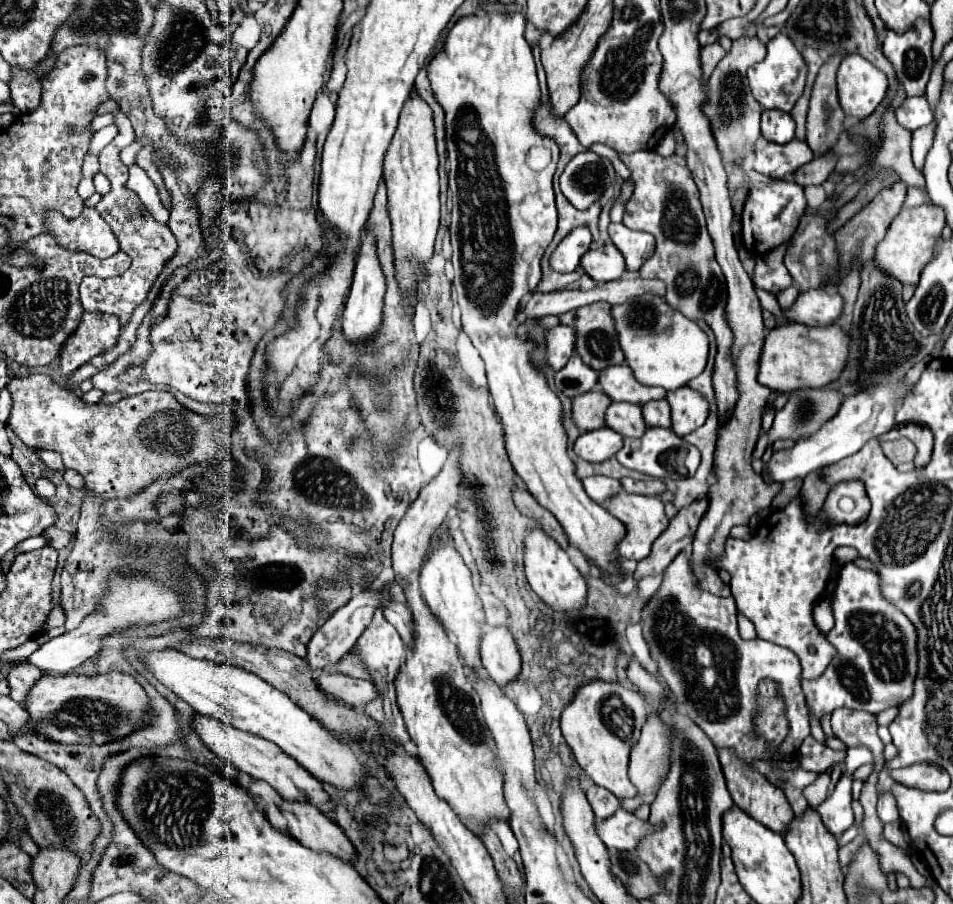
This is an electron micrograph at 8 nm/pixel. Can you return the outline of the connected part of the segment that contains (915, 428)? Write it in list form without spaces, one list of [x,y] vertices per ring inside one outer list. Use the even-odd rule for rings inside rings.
[[[896,424],[888,434],[884,434],[884,438],[878,438],[882,442],[886,440],[896,440],[896,438],[908,438],[914,446],[916,446],[916,458],[914,464],[916,468],[922,468],[932,454],[932,444],[934,444],[934,436],[926,426],[918,426],[918,424]]]

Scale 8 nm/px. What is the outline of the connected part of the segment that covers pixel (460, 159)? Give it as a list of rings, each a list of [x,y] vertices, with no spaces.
[[[514,12],[510,16],[502,16],[502,14],[472,14],[472,16],[464,16],[460,18],[454,28],[448,32],[448,38],[444,42],[444,50],[432,58],[432,62],[428,64],[428,78],[430,78],[430,84],[432,84],[432,90],[436,94],[436,100],[442,104],[444,112],[446,112],[446,142],[448,142],[448,176],[450,176],[450,238],[452,238],[452,264],[454,264],[454,288],[456,288],[456,302],[460,306],[460,312],[462,312],[462,328],[464,332],[468,334],[468,338],[472,340],[474,348],[480,352],[480,358],[484,360],[486,364],[486,376],[488,376],[488,388],[490,388],[490,394],[494,398],[494,404],[496,404],[496,410],[500,414],[500,420],[502,420],[502,426],[504,426],[504,432],[506,432],[506,450],[510,454],[510,462],[516,470],[516,474],[524,480],[526,488],[534,494],[534,498],[538,500],[540,506],[544,506],[546,510],[550,510],[556,520],[562,524],[564,532],[568,534],[570,538],[570,544],[576,546],[586,558],[590,558],[598,568],[606,570],[606,572],[618,572],[616,564],[610,560],[610,554],[616,552],[616,544],[618,540],[624,536],[624,524],[614,518],[604,506],[592,502],[588,498],[588,494],[584,492],[582,488],[582,482],[580,478],[576,476],[574,472],[574,462],[570,460],[568,452],[566,452],[566,442],[568,442],[568,436],[562,428],[562,404],[558,400],[558,396],[548,388],[544,376],[540,372],[536,372],[530,364],[530,350],[532,350],[532,342],[520,342],[516,338],[516,332],[512,330],[512,320],[516,318],[516,310],[518,310],[518,302],[524,294],[532,292],[536,288],[536,284],[540,282],[540,258],[544,254],[544,250],[548,248],[548,244],[552,242],[552,236],[556,232],[556,204],[554,204],[554,192],[552,192],[552,176],[554,176],[554,170],[556,170],[556,162],[558,162],[558,146],[554,140],[546,138],[546,136],[540,136],[534,132],[532,128],[532,116],[534,116],[534,108],[538,106],[540,102],[540,90],[538,90],[538,78],[536,78],[536,64],[534,64],[534,58],[532,58],[532,52],[530,52],[530,46],[528,42],[524,39],[524,32],[526,27],[526,19],[522,12]]]

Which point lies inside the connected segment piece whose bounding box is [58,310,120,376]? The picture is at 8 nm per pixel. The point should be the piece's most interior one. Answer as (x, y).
(96, 332)

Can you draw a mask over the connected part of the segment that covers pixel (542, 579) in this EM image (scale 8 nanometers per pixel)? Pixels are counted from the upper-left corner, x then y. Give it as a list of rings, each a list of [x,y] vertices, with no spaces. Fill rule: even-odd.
[[[534,526],[524,536],[524,568],[526,578],[536,594],[554,610],[574,610],[586,602],[586,580],[578,568],[568,560],[568,554],[558,546],[554,538],[544,534],[540,526]]]

